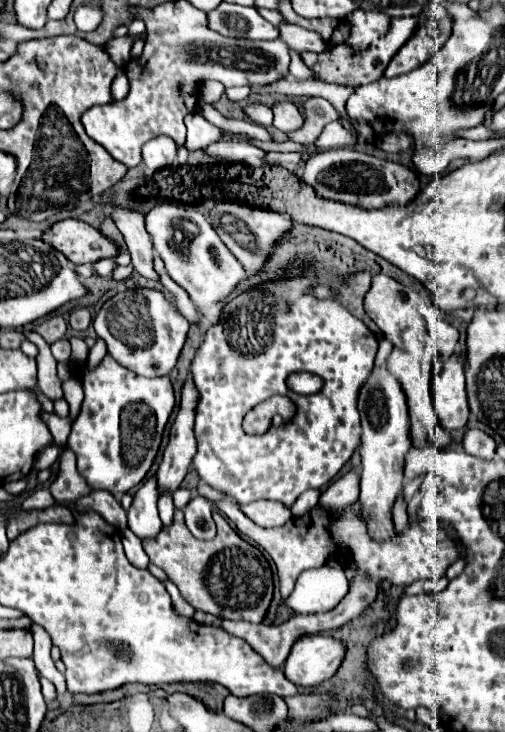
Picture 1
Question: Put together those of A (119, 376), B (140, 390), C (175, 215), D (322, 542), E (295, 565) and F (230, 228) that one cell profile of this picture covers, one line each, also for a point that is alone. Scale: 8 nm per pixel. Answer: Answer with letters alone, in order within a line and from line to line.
A B
C
D E
F

